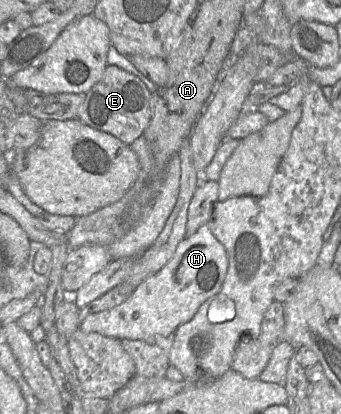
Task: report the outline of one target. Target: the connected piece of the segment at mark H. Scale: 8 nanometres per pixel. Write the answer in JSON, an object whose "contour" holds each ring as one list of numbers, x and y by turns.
{"contour":[[204,224,194,234,184,237,167,263,143,280,123,303,86,316,80,321,79,330,119,340,155,341,156,337,174,334,207,299,219,293,227,270,225,247]]}

